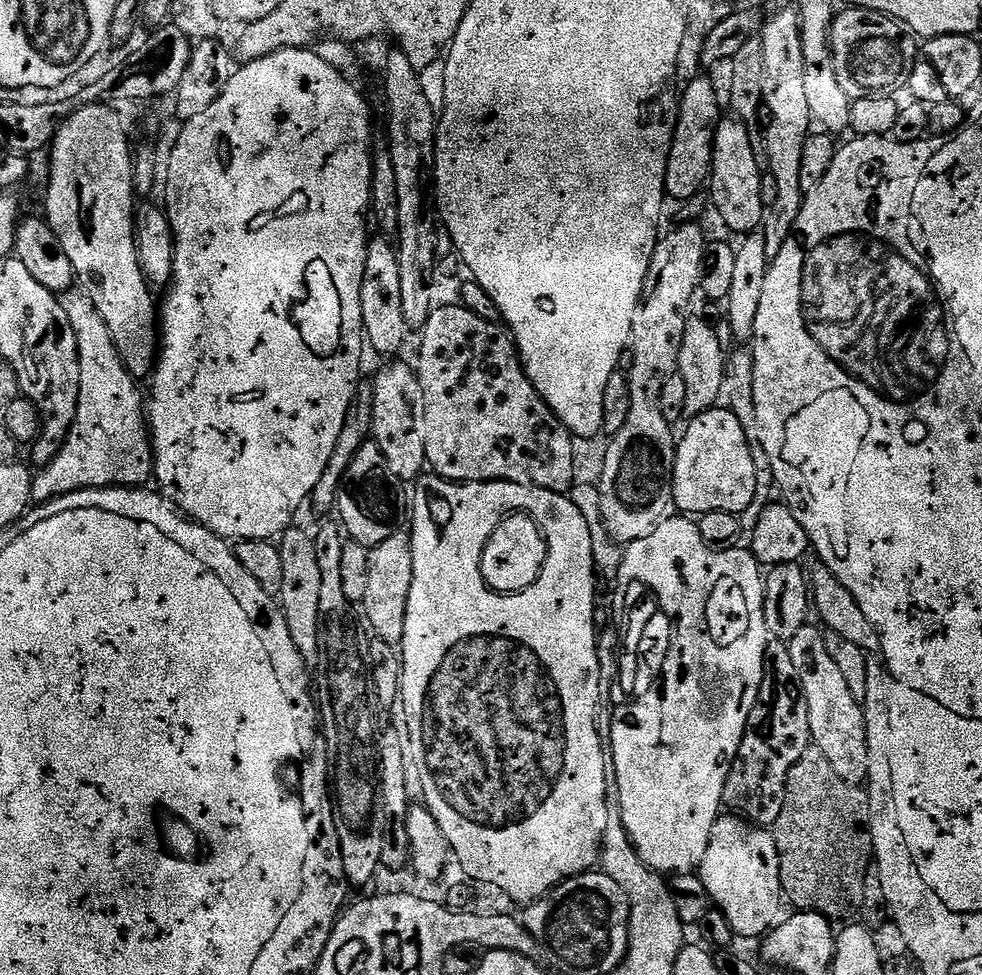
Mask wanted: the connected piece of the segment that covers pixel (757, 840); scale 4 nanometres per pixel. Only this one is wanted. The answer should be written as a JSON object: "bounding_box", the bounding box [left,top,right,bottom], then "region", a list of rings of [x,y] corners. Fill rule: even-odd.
{"bounding_box":[698,815,781,937],"region":[[[721,815],[712,827],[698,875],[706,886],[709,901],[730,922],[737,937],[763,937],[781,919],[780,859],[771,831],[757,828],[738,816]]]}

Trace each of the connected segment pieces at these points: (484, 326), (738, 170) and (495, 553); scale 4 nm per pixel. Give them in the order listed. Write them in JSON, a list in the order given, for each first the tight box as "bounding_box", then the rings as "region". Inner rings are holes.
[{"bounding_box":[418,302,578,492],"region":[[[456,302],[445,308],[433,307],[422,335],[418,375],[427,467],[444,480],[466,484],[515,480],[534,482],[551,492],[572,491],[578,480],[574,437],[534,390],[511,335],[500,324],[486,322],[486,318],[478,318],[478,314]]]},{"bounding_box":[710,118,766,234],"region":[[[727,118],[721,119],[713,138],[710,175],[712,204],[730,231],[752,234],[763,225],[766,219],[760,185],[762,166],[756,160],[752,149],[753,133],[748,132],[749,125],[744,122],[734,123],[736,124],[731,124]]]},{"bounding_box":[482,510,548,598],"region":[[[514,510],[498,522],[498,528],[488,533],[488,542],[484,550],[484,568],[482,578],[488,582],[494,594],[510,598],[510,590],[532,584],[548,560],[548,529],[534,516],[532,510]]]}]

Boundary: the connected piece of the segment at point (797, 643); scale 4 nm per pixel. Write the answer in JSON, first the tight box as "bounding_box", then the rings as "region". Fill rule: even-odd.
{"bounding_box":[787,627,868,786],"region":[[[812,627],[798,630],[798,634],[787,641],[790,662],[794,662],[794,670],[798,670],[800,688],[804,691],[808,707],[812,744],[826,754],[826,762],[830,762],[834,774],[838,774],[842,782],[860,786],[868,778],[868,735],[864,710],[861,701],[850,694],[842,678],[842,670],[838,670],[838,662],[834,662],[832,657],[829,641],[824,641],[825,633],[819,627]]]}

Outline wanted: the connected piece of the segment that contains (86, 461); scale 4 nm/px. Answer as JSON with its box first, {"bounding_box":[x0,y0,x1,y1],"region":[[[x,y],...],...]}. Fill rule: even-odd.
{"bounding_box":[32,290,154,505],"region":[[[69,290],[63,293],[62,303],[66,310],[66,318],[70,318],[70,327],[74,330],[74,338],[78,342],[78,414],[74,418],[74,426],[62,446],[62,450],[54,458],[54,462],[32,477],[33,505],[48,504],[60,496],[76,491],[94,488],[110,488],[113,486],[144,486],[154,476],[154,457],[152,455],[152,437],[146,415],[146,396],[140,393],[141,385],[126,370],[118,350],[114,346],[114,338],[110,338],[110,326],[102,314],[98,314],[98,306],[90,302],[83,291]]]}

